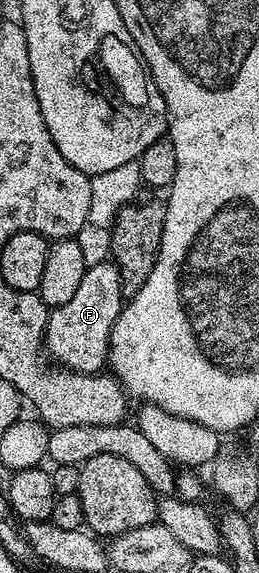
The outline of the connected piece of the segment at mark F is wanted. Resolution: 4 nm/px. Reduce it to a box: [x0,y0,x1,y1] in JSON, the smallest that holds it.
[45,260,124,374]

